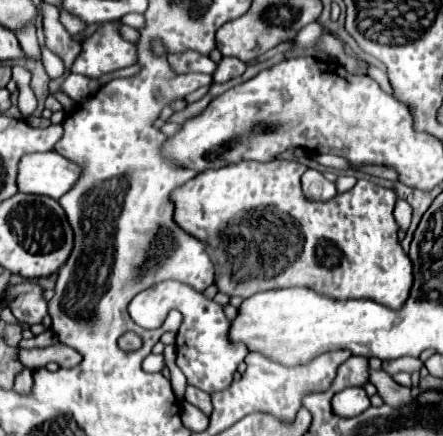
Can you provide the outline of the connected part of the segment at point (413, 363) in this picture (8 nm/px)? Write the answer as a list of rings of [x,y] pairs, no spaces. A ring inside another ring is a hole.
[[[405,356],[388,364],[384,361],[382,363],[382,368],[387,370],[390,373],[389,375],[393,376],[395,373],[404,371],[410,374],[419,372],[423,365],[423,362],[419,358]]]

